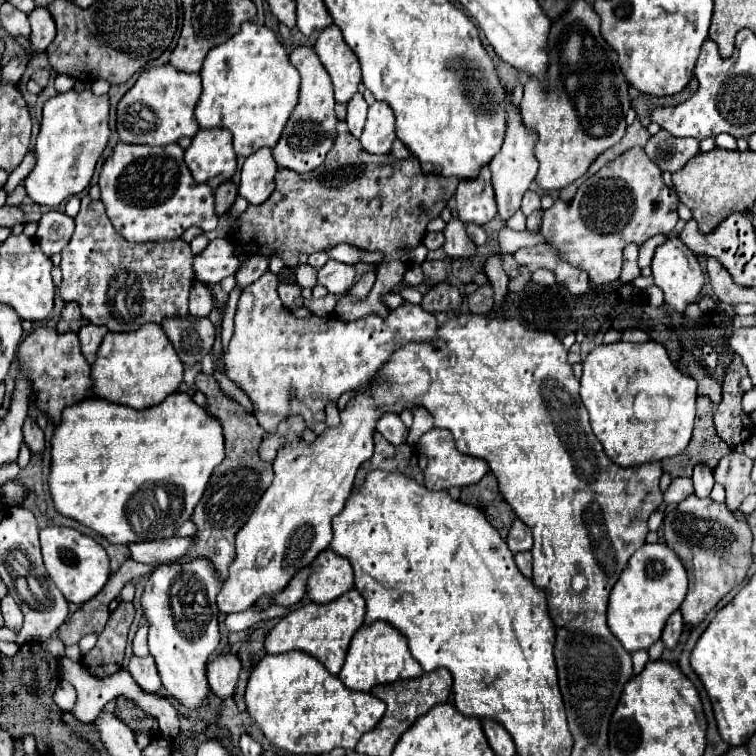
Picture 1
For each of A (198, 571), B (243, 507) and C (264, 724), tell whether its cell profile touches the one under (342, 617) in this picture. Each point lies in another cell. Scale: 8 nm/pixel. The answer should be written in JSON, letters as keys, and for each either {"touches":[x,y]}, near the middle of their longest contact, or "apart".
{"A":"apart","B":"apart","C":{"touches":[308,654]}}

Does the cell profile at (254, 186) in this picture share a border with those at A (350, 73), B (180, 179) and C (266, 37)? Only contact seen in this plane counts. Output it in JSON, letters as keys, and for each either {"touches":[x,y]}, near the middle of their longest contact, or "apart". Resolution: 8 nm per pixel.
{"A":"apart","B":"apart","C":{"touches":[256,150]}}

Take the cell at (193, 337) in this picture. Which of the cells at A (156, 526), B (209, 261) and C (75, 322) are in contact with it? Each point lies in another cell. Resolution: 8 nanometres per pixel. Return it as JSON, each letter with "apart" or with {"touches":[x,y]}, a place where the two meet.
{"A":"apart","B":"apart","C":"apart"}

